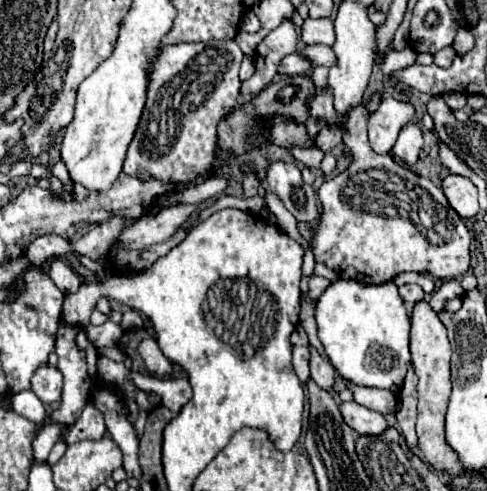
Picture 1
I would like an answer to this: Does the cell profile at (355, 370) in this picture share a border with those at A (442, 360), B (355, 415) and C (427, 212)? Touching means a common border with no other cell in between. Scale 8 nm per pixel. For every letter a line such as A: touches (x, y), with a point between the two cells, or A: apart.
A: touches (409, 341)
B: apart
C: touches (365, 284)

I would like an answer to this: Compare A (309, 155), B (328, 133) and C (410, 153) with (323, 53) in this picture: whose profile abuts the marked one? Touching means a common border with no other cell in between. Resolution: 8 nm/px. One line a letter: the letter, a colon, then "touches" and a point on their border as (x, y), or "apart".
A: apart
B: apart
C: apart

